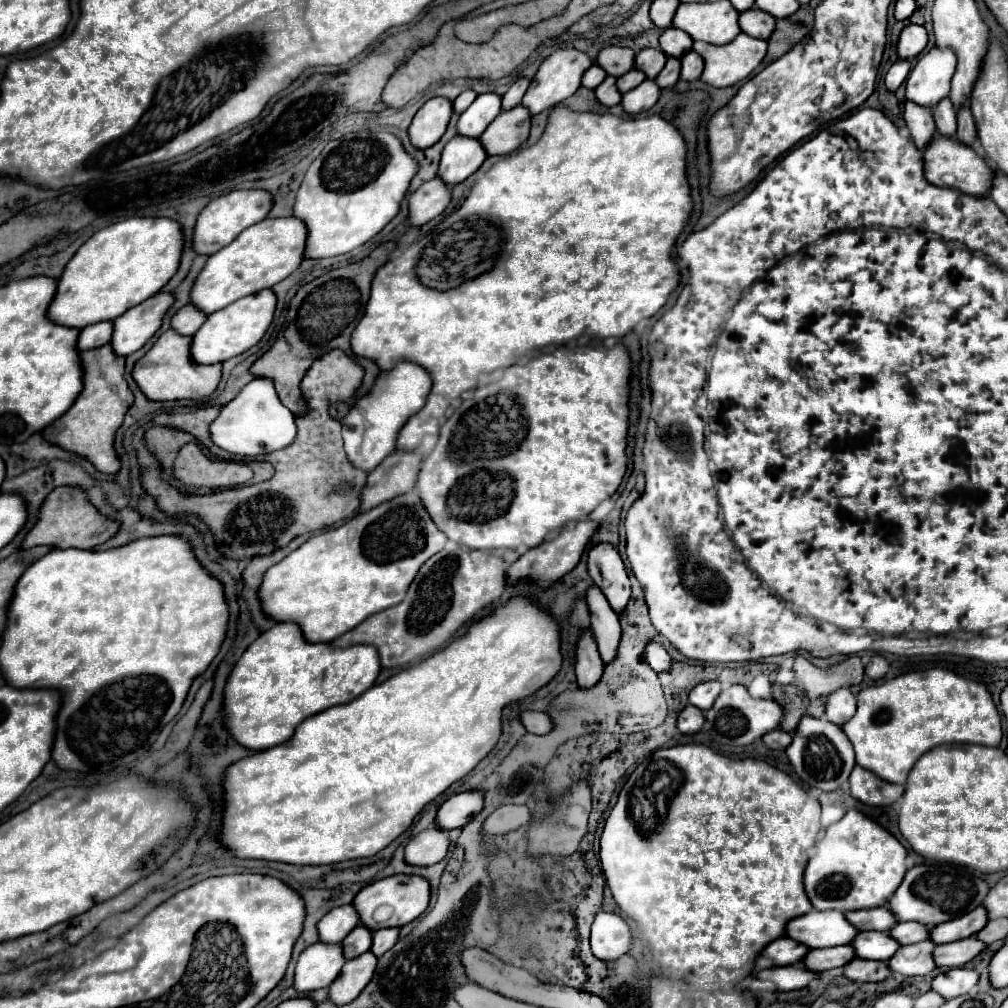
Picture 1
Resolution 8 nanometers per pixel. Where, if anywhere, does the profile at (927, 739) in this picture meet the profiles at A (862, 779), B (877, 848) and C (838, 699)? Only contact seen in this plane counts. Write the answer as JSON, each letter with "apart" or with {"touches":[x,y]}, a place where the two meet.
{"A":{"touches":[878,776]},"B":"apart","C":{"touches":[853,712]}}

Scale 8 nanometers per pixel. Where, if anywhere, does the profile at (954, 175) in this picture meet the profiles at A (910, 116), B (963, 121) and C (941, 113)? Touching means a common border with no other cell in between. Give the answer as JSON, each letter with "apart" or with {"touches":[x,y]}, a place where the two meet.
{"A":{"touches":[929,142]},"B":{"touches":[964,144]},"C":{"touches":[946,136]}}

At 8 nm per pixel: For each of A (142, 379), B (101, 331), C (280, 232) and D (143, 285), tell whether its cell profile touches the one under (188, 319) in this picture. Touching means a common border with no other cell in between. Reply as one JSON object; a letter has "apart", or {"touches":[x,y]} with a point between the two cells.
{"A":{"touches":[180,333]},"B":"apart","C":{"touches":[200,308]},"D":"apart"}

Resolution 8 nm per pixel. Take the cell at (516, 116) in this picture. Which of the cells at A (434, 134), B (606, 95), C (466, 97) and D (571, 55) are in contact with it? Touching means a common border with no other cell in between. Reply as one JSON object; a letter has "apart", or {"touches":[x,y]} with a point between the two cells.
{"A":"apart","B":"apart","C":"apart","D":{"touches":[527,107]}}

